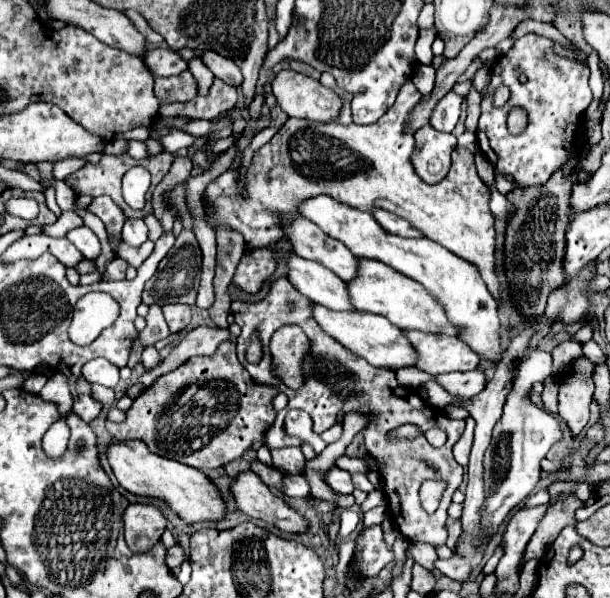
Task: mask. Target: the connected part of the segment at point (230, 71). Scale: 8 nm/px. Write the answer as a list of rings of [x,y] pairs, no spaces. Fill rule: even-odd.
[[[207,51],[203,55],[203,63],[213,71],[213,75],[221,81],[225,81],[227,85],[241,85],[243,83],[243,75],[239,71],[239,67],[235,63],[231,63],[231,59],[217,55],[215,51]]]

